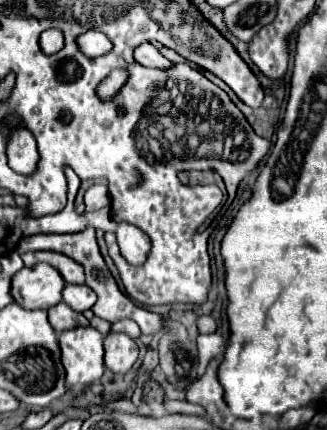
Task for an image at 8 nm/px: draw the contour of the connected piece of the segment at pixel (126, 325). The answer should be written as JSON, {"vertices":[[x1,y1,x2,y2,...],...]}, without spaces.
{"vertices":[[118,320,118,322,112,324,110,332,126,332,132,340,138,340,140,334,142,334,140,328,138,328,138,324,134,320]]}

